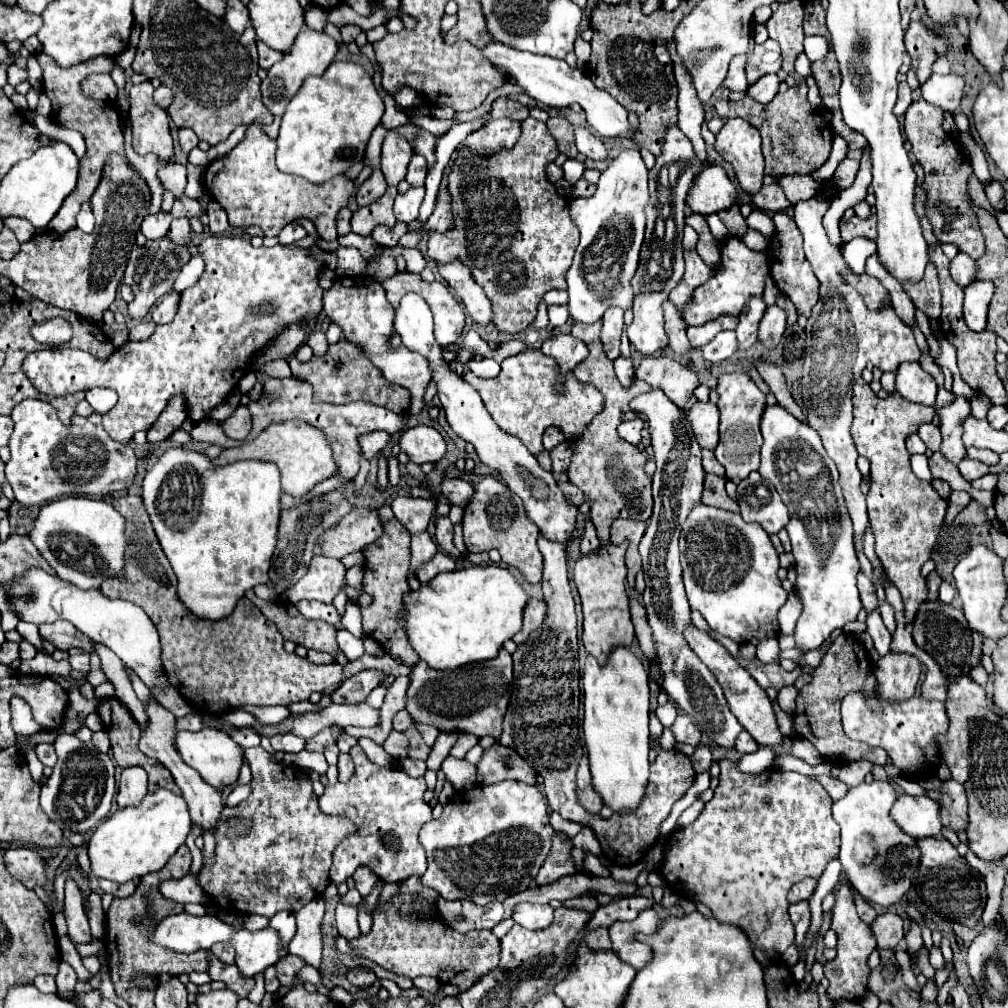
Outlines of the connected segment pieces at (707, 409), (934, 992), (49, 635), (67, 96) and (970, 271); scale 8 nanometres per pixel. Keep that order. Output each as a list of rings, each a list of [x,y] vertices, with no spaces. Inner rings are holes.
[[[697,402],[689,412],[693,434],[701,448],[713,450],[719,442],[719,408],[711,402]]]
[[[935,979],[927,980],[926,985],[922,988],[921,999],[927,1002],[934,1002],[938,995],[939,987],[936,984]]]
[[[53,622],[53,624],[41,624],[39,634],[43,640],[49,640],[59,650],[69,650],[73,646],[83,648],[85,652],[93,652],[91,640],[85,638],[81,632],[77,632],[69,622]]]
[[[37,54],[37,60],[43,68],[43,92],[51,98],[51,106],[53,106],[53,112],[51,116],[55,116],[55,122],[65,126],[65,128],[71,128],[71,130],[77,130],[83,134],[85,142],[87,142],[87,152],[81,160],[81,170],[79,170],[79,182],[77,182],[77,188],[73,190],[73,194],[67,196],[67,200],[63,202],[61,210],[57,212],[57,216],[51,220],[49,228],[63,234],[63,232],[69,232],[71,228],[75,228],[75,216],[77,216],[77,210],[83,202],[87,202],[91,198],[91,194],[95,192],[99,180],[101,180],[101,172],[105,168],[105,160],[111,152],[117,152],[121,156],[125,156],[123,152],[123,130],[121,130],[121,120],[117,116],[117,110],[113,108],[111,102],[103,102],[103,100],[93,100],[93,98],[85,98],[85,94],[81,92],[81,82],[85,78],[89,78],[91,74],[109,74],[113,70],[113,58],[92,58],[83,62],[83,64],[77,64],[73,68],[59,68],[53,58],[45,56],[45,54]]]
[[[957,254],[957,258],[951,262],[951,278],[965,288],[977,280],[975,276],[977,276],[977,260],[973,260],[967,254]]]

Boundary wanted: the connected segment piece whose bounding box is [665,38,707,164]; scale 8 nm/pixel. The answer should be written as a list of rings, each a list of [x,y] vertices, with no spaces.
[[[665,40],[665,46],[669,50],[669,56],[673,60],[673,70],[675,70],[675,80],[679,86],[679,128],[689,136],[693,150],[697,152],[697,162],[703,164],[707,160],[707,146],[701,136],[701,126],[705,122],[705,108],[701,100],[697,100],[697,92],[693,88],[693,80],[689,80],[689,74],[685,72],[685,66],[681,60],[677,60],[677,48],[671,40]]]

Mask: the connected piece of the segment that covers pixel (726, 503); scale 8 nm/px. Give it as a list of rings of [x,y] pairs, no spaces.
[[[715,474],[705,476],[705,490],[703,490],[701,502],[707,506],[717,506],[717,508],[729,510],[729,512],[739,512],[739,506],[725,492],[725,478],[715,476]]]

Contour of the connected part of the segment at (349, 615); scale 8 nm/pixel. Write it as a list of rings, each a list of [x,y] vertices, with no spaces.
[[[347,601],[341,622],[344,628],[355,637],[363,638],[362,616],[357,605]]]

